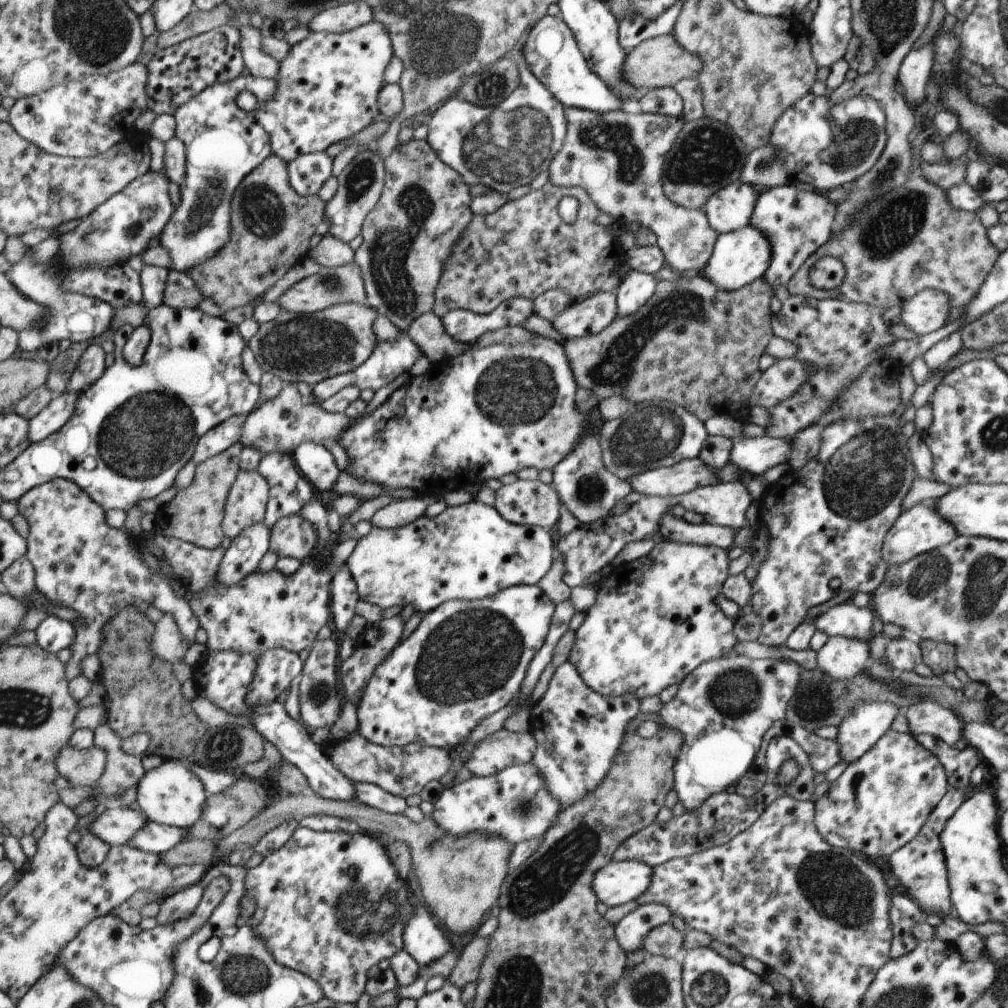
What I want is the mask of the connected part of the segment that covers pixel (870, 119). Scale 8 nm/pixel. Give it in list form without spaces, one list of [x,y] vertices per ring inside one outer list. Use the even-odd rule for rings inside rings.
[[[808,92],[800,100],[796,100],[786,112],[776,120],[768,144],[776,152],[784,172],[788,174],[787,182],[796,182],[808,186],[816,192],[825,193],[831,187],[848,186],[864,176],[880,160],[884,147],[888,142],[887,118],[880,102],[871,96],[855,96],[846,100],[834,101],[831,96],[815,96]]]

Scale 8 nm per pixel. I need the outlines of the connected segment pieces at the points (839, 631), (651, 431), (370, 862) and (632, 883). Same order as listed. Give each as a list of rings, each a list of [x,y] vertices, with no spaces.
[[[850,601],[829,607],[812,621],[817,631],[825,632],[829,637],[846,636],[846,638],[854,638],[854,640],[864,640],[866,644],[871,644],[872,636],[874,636],[872,632],[877,628],[874,625],[872,612],[867,607],[857,607]]]
[[[650,400],[650,402],[631,405],[628,412],[624,412],[620,418],[605,421],[602,432],[599,433],[599,443],[608,470],[616,474],[616,478],[620,477],[620,480],[628,481],[629,477],[642,470],[667,467],[681,460],[698,457],[708,436],[703,421],[688,412],[686,408],[674,405],[673,402]]]
[[[300,825],[292,832],[288,842],[280,850],[276,850],[270,856],[263,858],[258,866],[247,869],[246,888],[247,894],[254,898],[254,902],[258,906],[249,921],[255,926],[256,933],[264,940],[264,946],[268,948],[268,952],[272,952],[274,960],[282,966],[294,968],[294,970],[315,980],[322,988],[324,996],[332,1002],[340,1004],[355,1004],[358,1002],[362,993],[365,992],[365,984],[368,981],[366,972],[372,966],[379,966],[382,960],[390,960],[392,956],[396,956],[396,952],[400,952],[404,948],[404,926],[408,922],[409,910],[412,910],[412,906],[408,904],[411,893],[410,886],[407,880],[402,880],[398,876],[398,872],[396,872],[396,868],[394,868],[394,864],[392,864],[392,860],[386,852],[386,843],[366,832],[314,831]]]
[[[637,860],[610,861],[596,872],[592,890],[609,908],[620,906],[648,890],[652,872],[653,868]]]

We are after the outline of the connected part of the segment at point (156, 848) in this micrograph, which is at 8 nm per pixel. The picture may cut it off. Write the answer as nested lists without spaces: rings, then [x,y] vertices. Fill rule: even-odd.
[[[147,821],[146,826],[142,830],[138,830],[138,834],[130,840],[129,844],[134,848],[144,850],[144,852],[162,856],[164,852],[168,852],[174,846],[184,842],[188,831],[186,828],[176,828],[176,826]]]

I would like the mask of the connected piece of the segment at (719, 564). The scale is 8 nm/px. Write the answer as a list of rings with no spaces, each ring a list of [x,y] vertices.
[[[661,541],[654,546],[650,554],[647,554],[644,558],[634,560],[631,565],[615,563],[611,572],[606,576],[601,576],[601,579],[596,583],[596,601],[586,610],[582,625],[574,631],[574,644],[567,661],[576,667],[584,684],[587,684],[588,688],[591,688],[594,692],[599,692],[602,696],[618,698],[618,696],[624,696],[624,694],[634,694],[636,700],[642,700],[647,696],[658,696],[662,690],[672,684],[680,684],[688,674],[694,672],[704,662],[734,654],[734,646],[738,643],[734,636],[735,620],[728,617],[716,602],[725,580],[729,577],[727,552],[727,550],[721,548],[700,546],[699,544]]]

